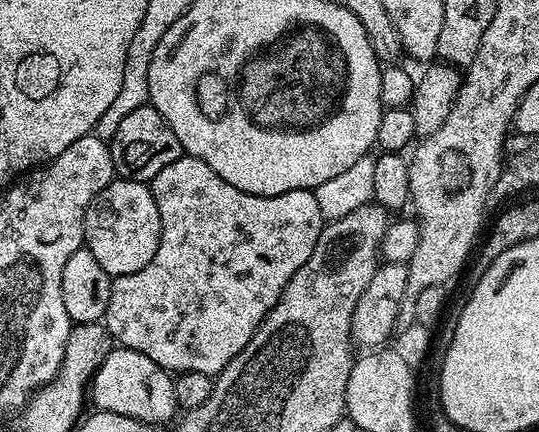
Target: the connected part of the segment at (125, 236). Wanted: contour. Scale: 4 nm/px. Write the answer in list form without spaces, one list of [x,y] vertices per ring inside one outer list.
[[[115,177],[88,205],[84,233],[84,245],[92,257],[96,257],[104,273],[113,277],[144,269],[144,265],[156,257],[160,245],[160,209],[156,209],[149,186]]]

